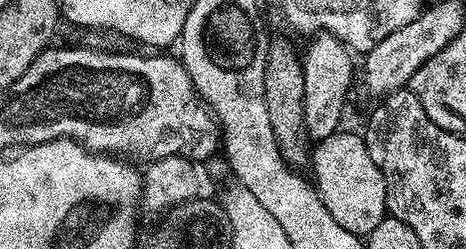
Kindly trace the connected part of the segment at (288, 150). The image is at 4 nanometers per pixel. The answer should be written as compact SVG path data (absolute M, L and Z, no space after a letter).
M272 39L267 46L267 61L265 62L265 106L269 110L269 126L273 126L273 134L277 138L277 146L281 150L284 160L292 166L299 166L299 163L306 161L309 156L309 148L303 145L303 140L305 141L305 129L303 126L303 99L305 98L305 78L303 77L303 61L301 59L300 53L295 53L295 48L287 40L275 40Z

